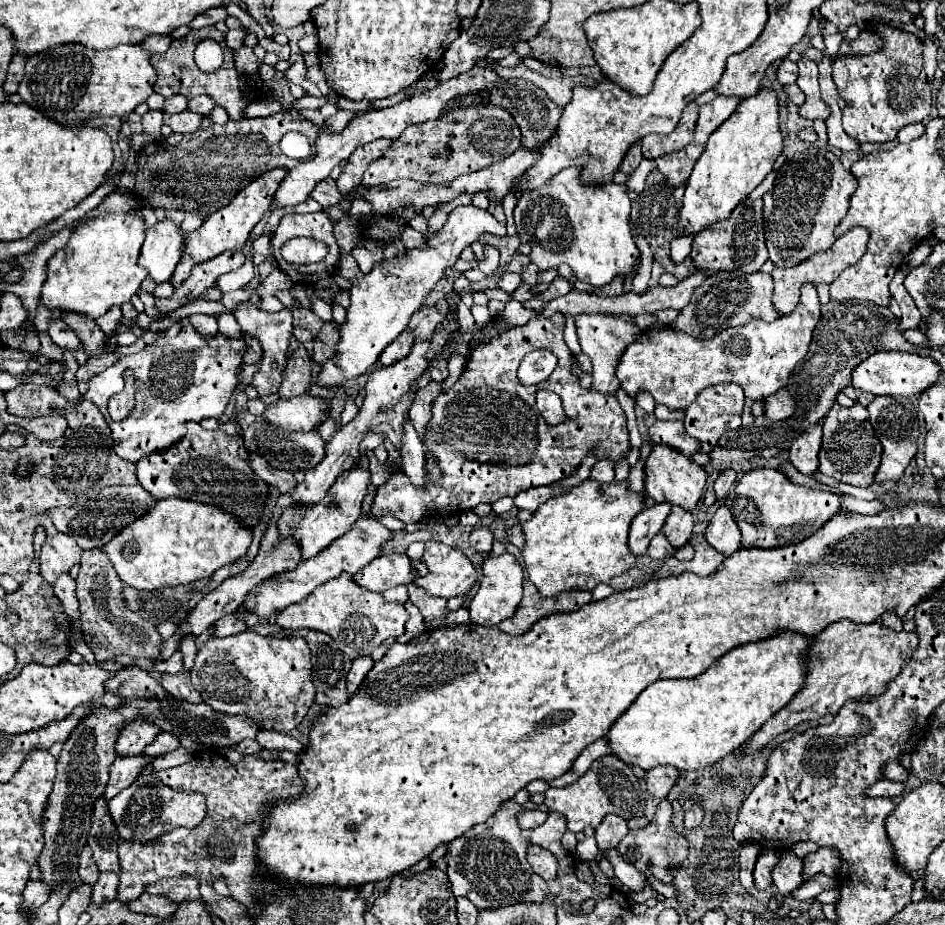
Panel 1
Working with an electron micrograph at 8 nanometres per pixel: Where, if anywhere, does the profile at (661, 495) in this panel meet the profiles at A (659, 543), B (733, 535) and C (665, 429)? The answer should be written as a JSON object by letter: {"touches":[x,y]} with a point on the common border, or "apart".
{"A":"apart","B":"apart","C":{"touches":[672,448]}}

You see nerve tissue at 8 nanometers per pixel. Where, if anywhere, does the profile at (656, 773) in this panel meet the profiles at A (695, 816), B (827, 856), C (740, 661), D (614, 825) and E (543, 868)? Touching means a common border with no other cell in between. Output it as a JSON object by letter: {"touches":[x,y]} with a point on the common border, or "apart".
{"A":"apart","B":"apart","C":{"touches":[664,765]},"D":"apart","E":"apart"}

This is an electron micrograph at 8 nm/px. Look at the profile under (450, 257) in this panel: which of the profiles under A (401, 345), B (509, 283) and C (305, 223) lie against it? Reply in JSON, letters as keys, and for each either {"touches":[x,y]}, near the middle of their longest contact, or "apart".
{"A":{"touches":[390,343]},"B":"apart","C":{"touches":[338,263]}}

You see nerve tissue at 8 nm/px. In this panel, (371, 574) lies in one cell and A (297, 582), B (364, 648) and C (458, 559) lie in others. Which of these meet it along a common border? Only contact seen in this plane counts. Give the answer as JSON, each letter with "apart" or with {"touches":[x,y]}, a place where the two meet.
{"A":{"touches":[366,564]},"B":{"touches":[363,586]},"C":{"touches":[425,574]}}

